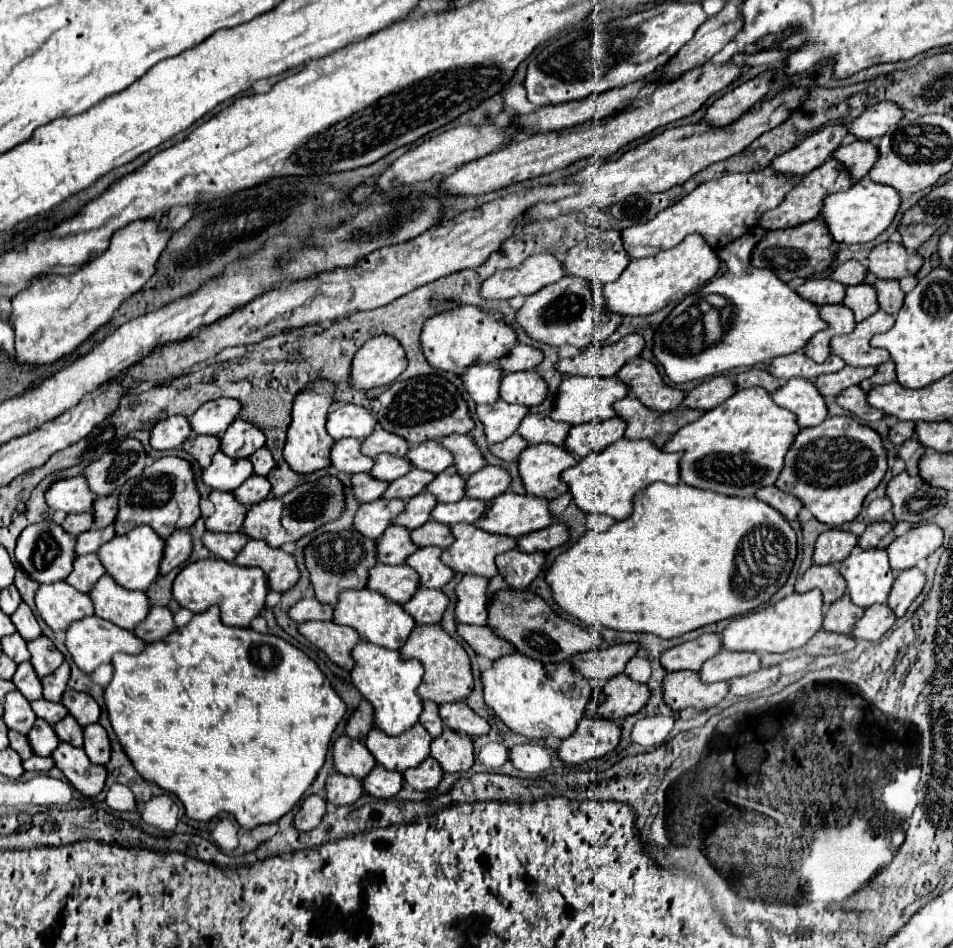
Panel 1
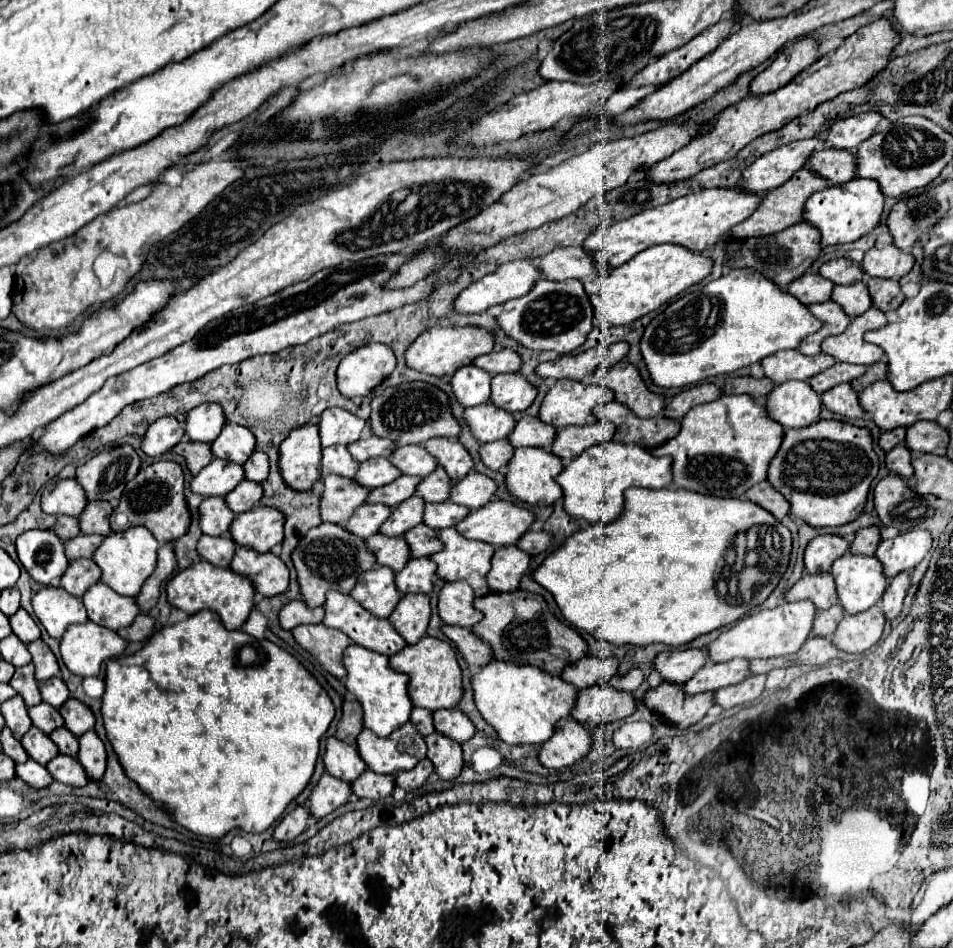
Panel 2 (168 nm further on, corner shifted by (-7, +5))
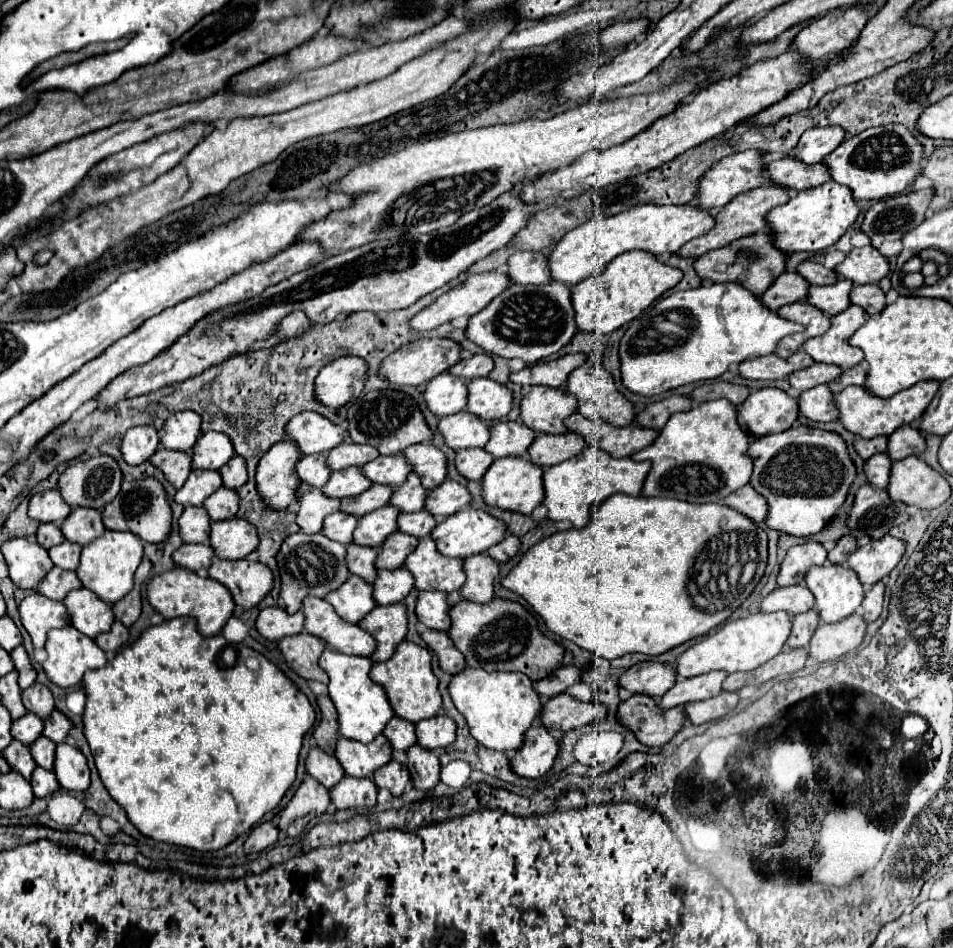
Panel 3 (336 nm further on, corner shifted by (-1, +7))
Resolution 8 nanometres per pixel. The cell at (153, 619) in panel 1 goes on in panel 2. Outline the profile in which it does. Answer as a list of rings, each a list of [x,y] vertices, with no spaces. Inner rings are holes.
[[[138,614],[132,626],[128,626],[126,630],[120,630],[120,636],[124,636],[130,642],[144,642],[154,630],[156,630],[156,620],[148,614]]]

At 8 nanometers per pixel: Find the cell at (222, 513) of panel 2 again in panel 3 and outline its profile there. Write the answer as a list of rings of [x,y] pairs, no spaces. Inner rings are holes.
[[[202,506],[198,508],[184,508],[180,520],[180,538],[186,544],[208,544],[210,536],[210,518],[206,516],[206,510]]]

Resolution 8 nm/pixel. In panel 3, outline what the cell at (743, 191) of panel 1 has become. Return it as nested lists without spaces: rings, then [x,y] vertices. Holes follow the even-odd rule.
[[[646,204],[646,206],[634,206],[616,216],[604,217],[599,220],[589,219],[586,224],[564,234],[564,238],[548,254],[550,276],[556,282],[574,286],[594,272],[596,274],[604,272],[608,262],[612,262],[616,256],[630,252],[630,250],[644,250],[654,256],[674,254],[678,248],[682,248],[692,238],[698,238],[698,236],[702,236],[702,232],[708,232],[710,216],[712,214],[702,212],[700,208],[694,208],[694,206]]]

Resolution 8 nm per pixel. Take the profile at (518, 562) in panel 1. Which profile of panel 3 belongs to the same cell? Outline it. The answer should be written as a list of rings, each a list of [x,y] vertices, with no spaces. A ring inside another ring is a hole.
[[[478,554],[464,560],[464,574],[466,582],[460,588],[464,600],[476,604],[488,604],[494,598],[494,580],[498,578],[498,562],[490,560],[490,556]]]

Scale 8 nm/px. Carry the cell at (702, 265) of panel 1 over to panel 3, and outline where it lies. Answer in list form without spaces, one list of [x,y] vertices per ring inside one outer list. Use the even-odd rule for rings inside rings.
[[[642,250],[624,252],[622,256],[614,258],[602,274],[590,276],[590,278],[578,282],[570,290],[576,326],[580,332],[610,334],[616,328],[638,318],[642,310],[646,310],[664,292],[674,288],[680,280],[682,280],[682,272],[678,268],[670,268],[662,262],[656,262],[654,256],[650,256]]]

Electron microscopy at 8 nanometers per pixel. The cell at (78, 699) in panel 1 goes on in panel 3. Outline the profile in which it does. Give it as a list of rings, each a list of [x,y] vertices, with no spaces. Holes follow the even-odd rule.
[[[54,710],[50,714],[50,718],[44,720],[44,730],[42,730],[42,736],[50,738],[54,744],[60,744],[64,742],[64,738],[68,736],[68,730],[72,728],[72,722],[58,710]]]

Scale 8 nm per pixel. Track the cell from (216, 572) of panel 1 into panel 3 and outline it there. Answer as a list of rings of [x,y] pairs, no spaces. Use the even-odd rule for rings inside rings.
[[[174,568],[170,572],[154,576],[148,582],[146,598],[148,598],[150,606],[164,618],[192,616],[196,620],[196,628],[202,636],[216,636],[234,612],[234,600],[222,584],[212,582],[208,578],[200,578],[198,574],[186,572],[184,568]]]

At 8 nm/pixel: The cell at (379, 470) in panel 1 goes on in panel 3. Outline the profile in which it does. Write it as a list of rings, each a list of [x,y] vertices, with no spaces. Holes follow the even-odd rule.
[[[344,468],[338,472],[332,472],[328,482],[320,488],[324,496],[330,498],[348,498],[348,496],[358,496],[370,488],[370,480],[364,480],[362,472],[358,468]]]

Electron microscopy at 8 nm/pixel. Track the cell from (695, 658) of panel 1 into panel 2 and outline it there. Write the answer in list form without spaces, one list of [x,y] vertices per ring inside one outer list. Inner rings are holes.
[[[686,648],[686,650],[668,650],[656,656],[654,668],[662,674],[666,682],[684,684],[690,680],[704,664],[708,662],[706,648]]]

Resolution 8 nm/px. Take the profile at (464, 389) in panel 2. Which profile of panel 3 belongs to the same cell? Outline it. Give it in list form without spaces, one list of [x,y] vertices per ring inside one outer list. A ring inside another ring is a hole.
[[[448,372],[432,378],[424,388],[424,402],[436,416],[450,416],[466,408],[466,382]]]

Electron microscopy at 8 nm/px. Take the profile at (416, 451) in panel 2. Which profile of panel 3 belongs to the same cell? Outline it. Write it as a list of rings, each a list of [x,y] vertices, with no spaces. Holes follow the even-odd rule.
[[[402,454],[398,456],[378,456],[376,460],[364,464],[362,474],[372,482],[372,484],[386,484],[386,486],[398,486],[406,476],[410,474],[410,464],[402,460]]]

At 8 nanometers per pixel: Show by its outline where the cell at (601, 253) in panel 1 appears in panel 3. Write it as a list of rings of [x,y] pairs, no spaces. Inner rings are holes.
[[[516,252],[508,258],[508,278],[514,284],[546,284],[550,272],[546,272],[544,252]]]

